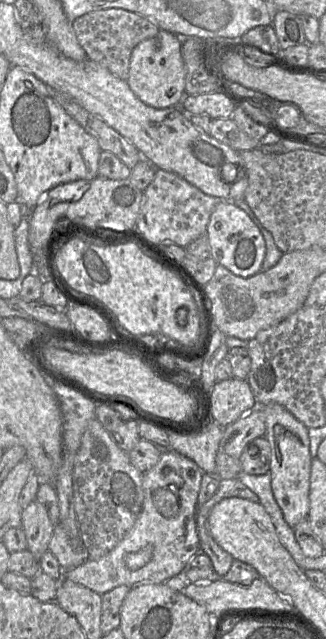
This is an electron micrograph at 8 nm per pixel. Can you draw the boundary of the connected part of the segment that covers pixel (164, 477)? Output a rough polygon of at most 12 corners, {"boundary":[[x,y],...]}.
{"boundary":[[166,450],[141,513],[63,578],[99,595],[181,577],[200,551],[203,471]]}

